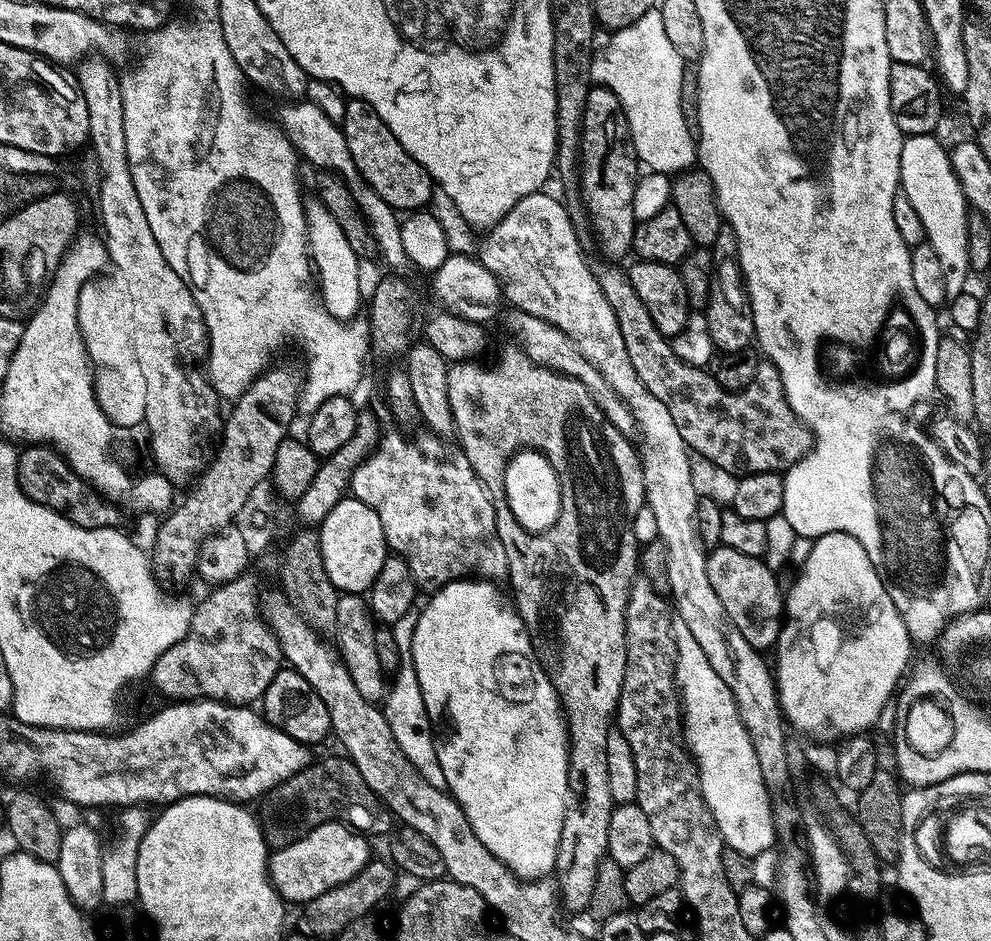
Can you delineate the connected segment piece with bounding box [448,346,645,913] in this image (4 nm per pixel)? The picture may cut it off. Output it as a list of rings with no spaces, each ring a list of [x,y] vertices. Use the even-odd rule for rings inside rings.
[[[511,346],[500,356],[500,361],[497,362],[494,368],[483,368],[480,362],[456,362],[448,369],[448,389],[450,390],[450,410],[454,414],[454,422],[456,423],[455,439],[458,441],[458,446],[466,454],[466,458],[470,458],[470,466],[474,466],[474,474],[484,484],[484,488],[490,494],[490,498],[494,502],[494,514],[496,515],[496,525],[498,526],[498,538],[502,538],[502,546],[506,546],[506,562],[508,563],[508,579],[507,583],[512,584],[512,596],[516,612],[520,615],[520,620],[524,623],[524,628],[528,632],[528,636],[532,640],[532,649],[536,655],[536,661],[542,666],[542,670],[550,678],[550,682],[554,686],[556,696],[560,700],[560,707],[564,709],[564,722],[568,729],[568,808],[564,811],[564,821],[562,822],[562,838],[558,846],[558,854],[556,855],[556,867],[554,872],[554,883],[558,889],[558,900],[562,905],[563,911],[568,912],[584,912],[587,909],[590,898],[594,898],[594,878],[598,878],[598,866],[602,863],[608,855],[608,831],[610,830],[610,814],[612,813],[614,803],[610,794],[609,775],[607,773],[607,760],[606,748],[608,744],[608,733],[614,728],[614,717],[617,715],[620,707],[620,691],[622,690],[622,682],[624,681],[624,671],[626,670],[626,606],[630,598],[630,590],[632,589],[632,582],[638,575],[638,543],[634,534],[634,518],[638,513],[640,507],[644,506],[644,471],[640,465],[639,451],[634,447],[633,441],[622,435],[617,428],[610,426],[610,422],[606,418],[606,414],[602,414],[602,410],[598,410],[598,406],[594,402],[594,398],[590,398],[590,390],[586,390],[586,386],[582,386],[582,382],[578,382],[574,378],[564,376],[560,372],[555,372],[549,368],[538,368],[532,363],[532,359],[526,355],[518,346]],[[521,449],[532,449],[536,452],[542,453],[549,460],[550,466],[557,472],[558,482],[561,488],[561,513],[558,514],[557,521],[544,532],[528,532],[524,529],[519,522],[515,520],[514,514],[508,508],[507,496],[504,493],[504,468],[507,466],[509,460],[516,452]]]

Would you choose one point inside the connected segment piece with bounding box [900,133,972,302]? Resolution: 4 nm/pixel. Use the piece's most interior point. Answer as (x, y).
(927, 177)

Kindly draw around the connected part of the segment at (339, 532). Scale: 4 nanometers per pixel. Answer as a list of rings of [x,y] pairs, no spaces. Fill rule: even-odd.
[[[345,498],[326,514],[326,518],[318,525],[320,534],[320,549],[322,550],[322,563],[326,565],[326,575],[330,577],[330,582],[334,582],[336,591],[341,594],[364,594],[369,591],[372,583],[378,578],[382,564],[390,556],[390,549],[386,542],[386,534],[382,530],[382,522],[378,519],[378,514],[366,506],[366,502],[355,498]]]

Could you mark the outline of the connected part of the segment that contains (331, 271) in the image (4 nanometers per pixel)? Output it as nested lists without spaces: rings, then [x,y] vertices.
[[[312,194],[312,197],[304,200],[304,217],[308,231],[308,254],[315,279],[318,281],[318,294],[330,310],[330,314],[334,314],[339,320],[351,321],[357,315],[356,310],[360,306],[361,257],[356,256],[354,250],[350,250],[350,242],[346,242],[346,234],[342,234],[338,218],[330,214],[319,195]]]

